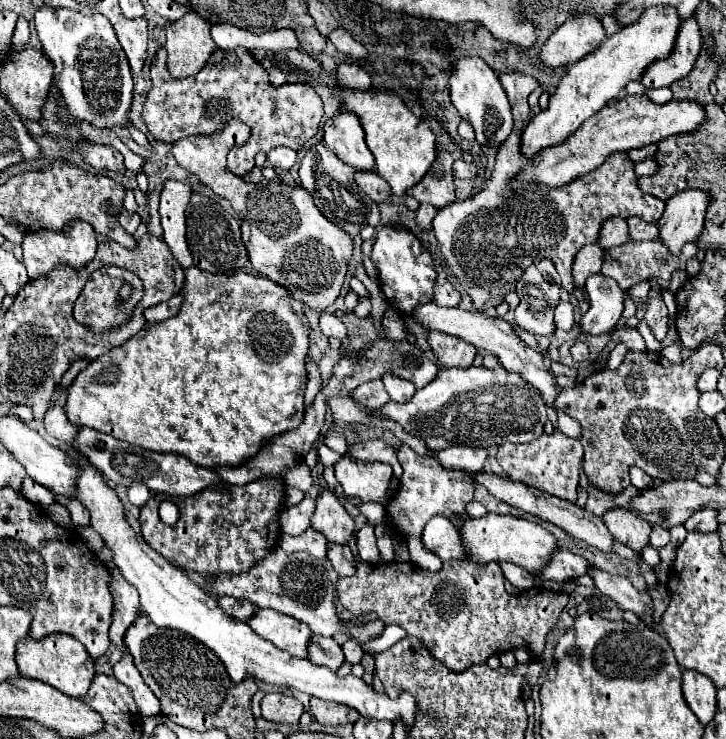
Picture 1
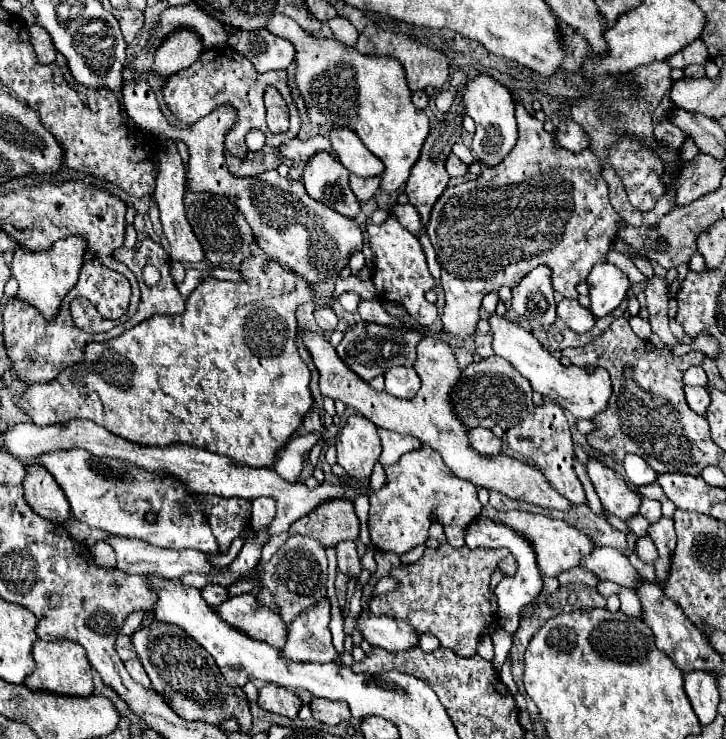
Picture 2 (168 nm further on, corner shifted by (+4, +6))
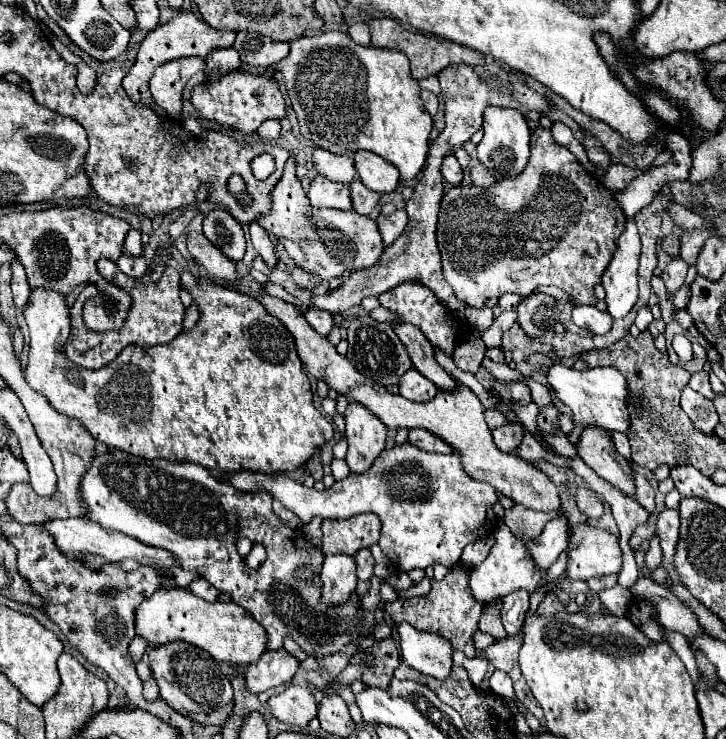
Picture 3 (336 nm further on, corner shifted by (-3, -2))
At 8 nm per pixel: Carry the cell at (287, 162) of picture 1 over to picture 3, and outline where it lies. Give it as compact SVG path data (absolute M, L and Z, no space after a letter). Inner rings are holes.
M313 149L313 167L339 183L351 183L355 179L355 165L349 155L333 155L323 149Z

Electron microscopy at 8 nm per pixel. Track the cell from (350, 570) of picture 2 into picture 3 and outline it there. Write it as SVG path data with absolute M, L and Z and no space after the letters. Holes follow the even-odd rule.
M361 549L355 553L355 563L357 563L357 579L359 581L369 581L373 575L373 557L369 549Z

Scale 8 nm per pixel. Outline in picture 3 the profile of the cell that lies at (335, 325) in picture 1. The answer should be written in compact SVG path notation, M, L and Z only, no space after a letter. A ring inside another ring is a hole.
M309 309L307 313L305 313L305 319L309 321L309 325L319 333L319 335L323 335L323 337L327 337L329 333L331 333L331 329L333 329L333 315L331 313L327 313L327 311L319 311L319 309Z

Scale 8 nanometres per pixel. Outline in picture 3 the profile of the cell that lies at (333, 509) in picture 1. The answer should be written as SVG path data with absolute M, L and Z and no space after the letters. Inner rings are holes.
M361 513L361 515L355 515L351 519L327 519L323 521L321 525L321 531L323 531L323 553L325 555L355 555L359 549L365 549L373 543L379 541L379 529L381 529L381 523L377 519L377 515L373 513Z

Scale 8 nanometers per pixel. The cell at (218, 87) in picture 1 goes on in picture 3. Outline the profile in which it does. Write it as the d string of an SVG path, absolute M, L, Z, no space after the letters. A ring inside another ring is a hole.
M241 69L229 71L217 81L209 81L193 87L191 105L195 107L199 119L207 119L219 125L221 129L237 131L239 135L253 135L255 129L267 119L281 121L287 117L287 107L279 91L279 83L275 79L267 79L263 75L251 75Z

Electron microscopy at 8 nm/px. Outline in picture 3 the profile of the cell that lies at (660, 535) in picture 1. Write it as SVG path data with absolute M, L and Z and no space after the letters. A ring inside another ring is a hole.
M633 473L633 477L635 477L635 485L637 485L637 501L639 501L639 505L643 505L643 509L647 513L653 513L655 511L655 491L649 485L649 479L643 477L643 475L637 475L637 473Z

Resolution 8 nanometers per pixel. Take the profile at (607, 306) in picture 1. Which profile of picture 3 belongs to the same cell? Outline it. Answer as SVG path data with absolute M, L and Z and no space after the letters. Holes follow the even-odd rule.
M627 219L623 235L617 239L617 251L603 273L601 285L605 287L607 313L613 319L625 317L637 301L637 267L639 267L639 233L633 219Z

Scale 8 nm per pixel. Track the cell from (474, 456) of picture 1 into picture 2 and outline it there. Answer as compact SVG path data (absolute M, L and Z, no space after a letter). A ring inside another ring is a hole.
M484 427L472 429L470 431L470 441L472 441L472 447L476 451L486 451L488 455L500 453L500 449L502 449L502 439L494 437L494 433L490 429L484 429Z

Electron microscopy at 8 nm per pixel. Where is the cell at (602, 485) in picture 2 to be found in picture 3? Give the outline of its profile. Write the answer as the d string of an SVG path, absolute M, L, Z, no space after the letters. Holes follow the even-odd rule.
M587 427L577 443L579 457L611 487L621 489L625 495L635 497L635 479L629 461L617 453L607 431Z

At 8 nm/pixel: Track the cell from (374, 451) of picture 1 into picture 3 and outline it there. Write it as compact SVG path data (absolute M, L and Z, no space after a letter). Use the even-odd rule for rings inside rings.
M413 429L409 431L407 441L415 447L419 447L421 451L431 451L431 453L453 453L451 447L447 447L447 443L443 443L441 439L437 439L433 433L425 431L425 429Z

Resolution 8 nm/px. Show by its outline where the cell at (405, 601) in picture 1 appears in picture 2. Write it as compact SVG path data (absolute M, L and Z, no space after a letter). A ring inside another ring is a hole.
M440 525L430 527L432 537L440 537L442 545L438 549L424 549L424 555L412 565L400 565L392 569L392 577L400 581L400 587L392 593L376 595L370 599L368 609L372 615L390 615L414 623L418 633L430 633L440 639L440 643L456 655L472 657L476 655L478 641L482 633L496 621L496 597L488 593L490 575L496 569L508 549L462 549L448 547L444 531Z

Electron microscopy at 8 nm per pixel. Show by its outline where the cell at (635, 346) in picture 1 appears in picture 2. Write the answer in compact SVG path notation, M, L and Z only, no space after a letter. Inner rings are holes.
M632 317L632 319L630 319L630 327L632 327L632 331L634 331L640 339L648 339L648 337L652 335L650 323L648 323L646 319L642 319L642 317Z

